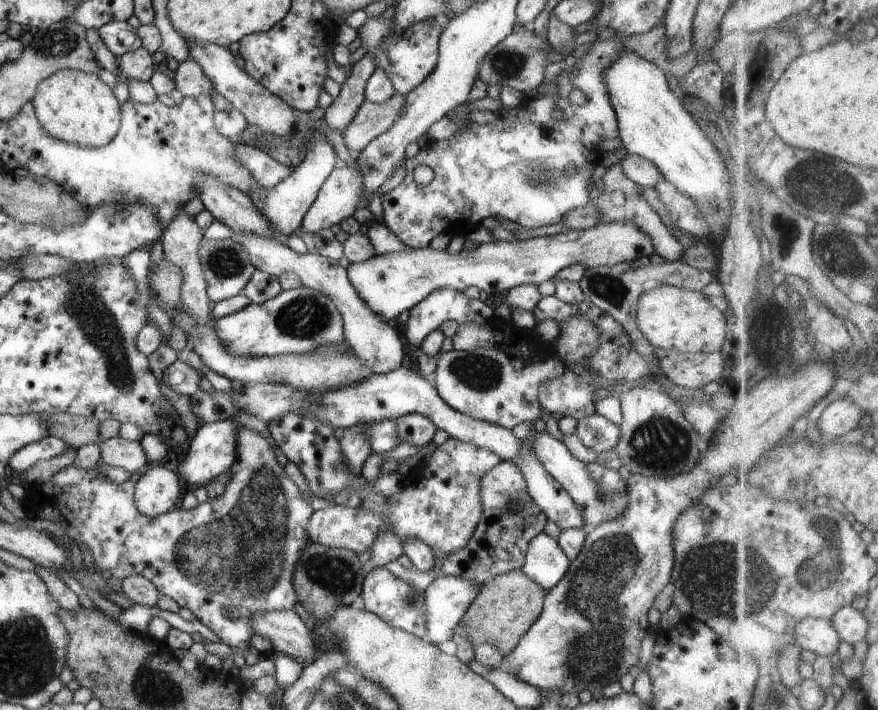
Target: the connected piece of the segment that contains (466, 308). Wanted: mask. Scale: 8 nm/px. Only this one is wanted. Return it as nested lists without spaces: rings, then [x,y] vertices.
[[[448,288],[434,290],[409,312],[410,318],[405,323],[402,340],[406,342],[406,345],[409,343],[412,347],[418,348],[432,332],[439,330],[441,325],[448,320],[454,320],[459,325],[471,323],[486,325],[492,318],[495,318],[494,307],[490,305],[489,299],[486,297],[468,299],[462,291],[454,291]]]

